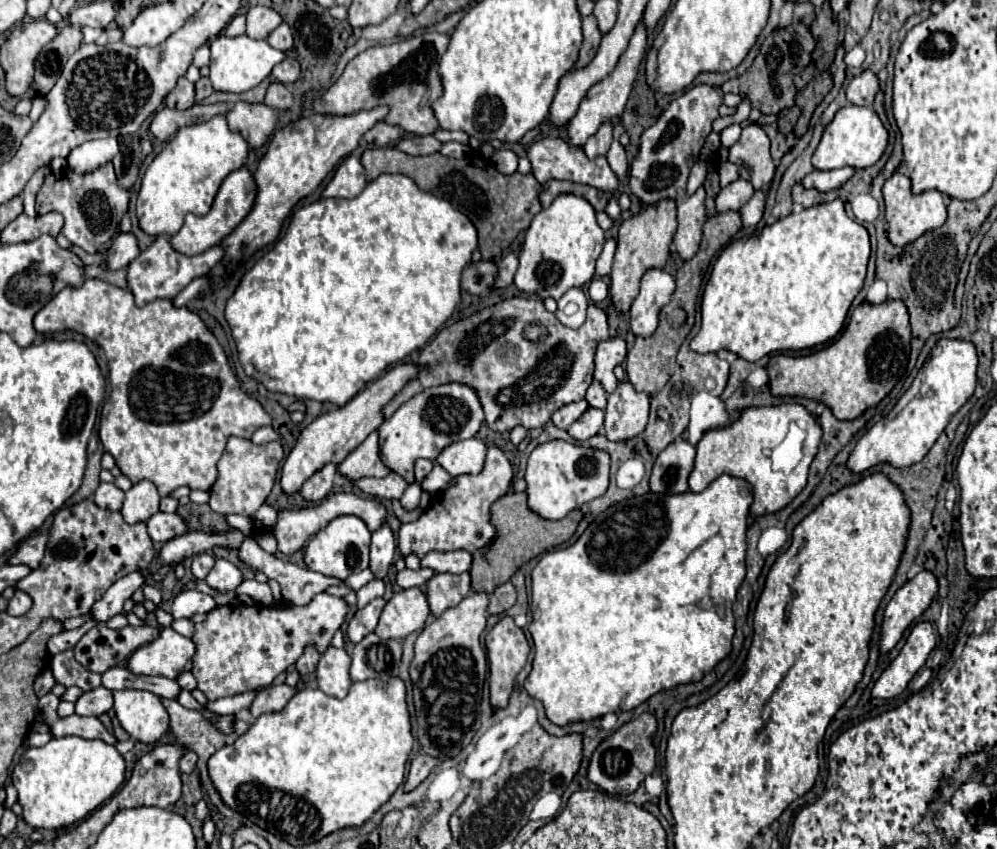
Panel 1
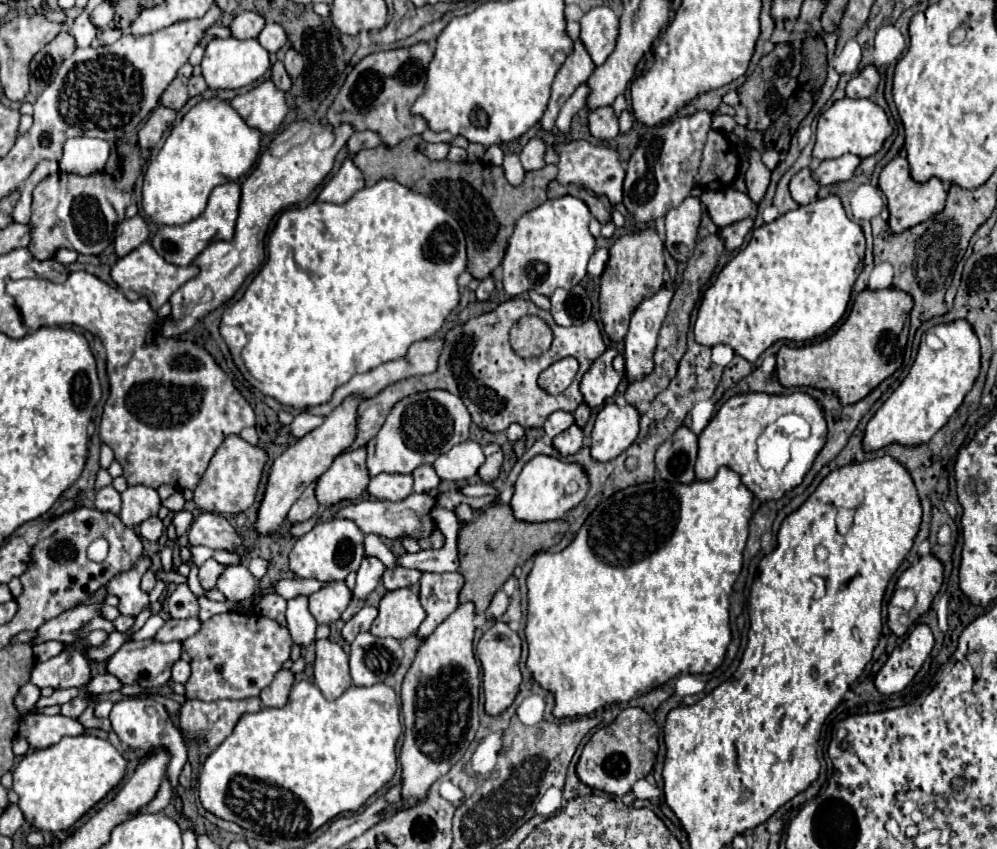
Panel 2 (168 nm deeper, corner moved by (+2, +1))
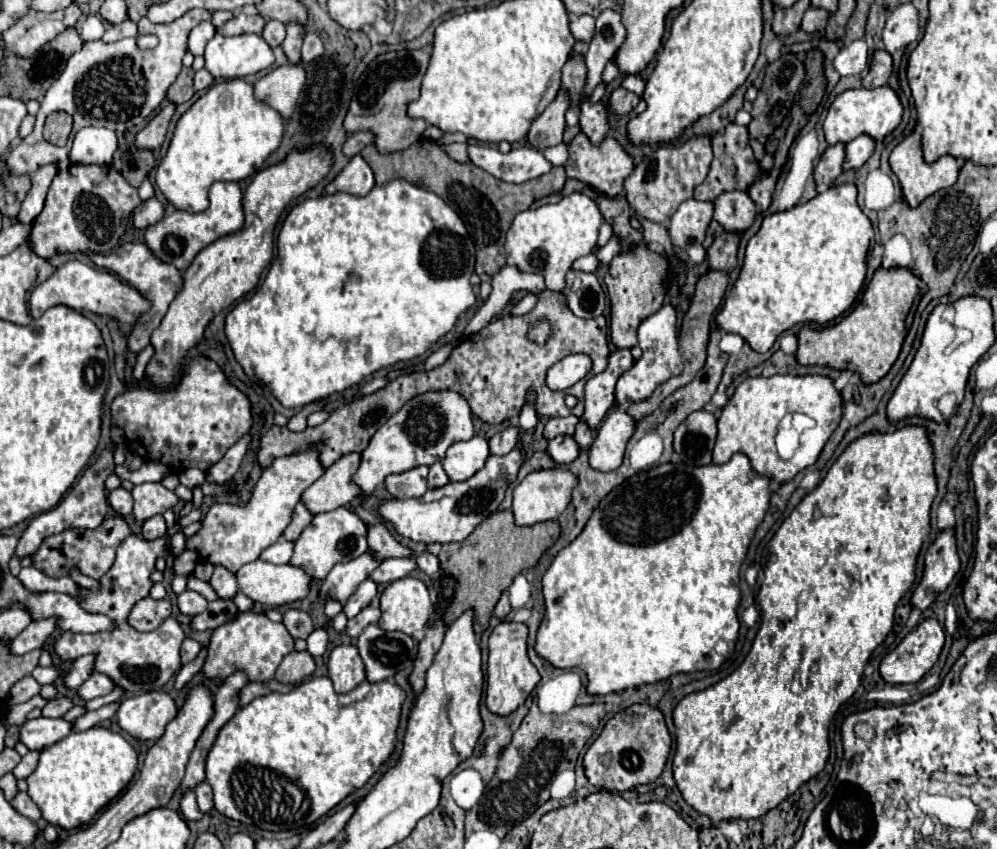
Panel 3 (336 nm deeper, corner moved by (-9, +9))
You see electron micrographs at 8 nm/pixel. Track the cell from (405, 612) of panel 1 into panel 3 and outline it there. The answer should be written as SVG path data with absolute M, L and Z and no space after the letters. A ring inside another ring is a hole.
M411 576L391 582L381 594L379 628L413 634L423 630L433 616L433 602L427 586Z

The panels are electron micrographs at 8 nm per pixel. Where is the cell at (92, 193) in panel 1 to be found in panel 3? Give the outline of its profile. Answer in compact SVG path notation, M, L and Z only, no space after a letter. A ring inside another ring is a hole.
M73 164L53 178L45 208L33 220L29 246L45 260L65 252L109 254L117 248L127 228L127 218L139 202L137 188L129 186L113 166Z

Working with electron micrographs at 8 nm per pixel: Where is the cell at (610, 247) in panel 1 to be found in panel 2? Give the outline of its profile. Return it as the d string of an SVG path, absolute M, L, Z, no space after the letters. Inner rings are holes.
M598 248L588 262L588 276L602 276L606 270L606 262L608 262L608 250Z

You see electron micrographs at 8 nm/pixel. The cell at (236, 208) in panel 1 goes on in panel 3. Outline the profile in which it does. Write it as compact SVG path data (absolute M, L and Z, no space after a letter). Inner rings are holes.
M215 182L209 190L209 208L199 214L189 214L185 210L173 210L171 214L163 216L159 222L145 228L145 244L149 250L165 264L173 264L177 270L187 270L193 258L215 242L221 236L227 236L231 232L237 232L243 226L243 192L237 182Z

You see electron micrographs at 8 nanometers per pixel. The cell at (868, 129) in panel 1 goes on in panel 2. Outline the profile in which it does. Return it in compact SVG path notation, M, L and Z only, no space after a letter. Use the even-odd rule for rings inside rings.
M842 98L834 102L820 118L818 118L818 130L816 130L816 144L812 156L818 160L834 160L842 154L850 152L858 158L874 156L884 140L892 134L892 126L884 114L884 110L872 102L872 100L852 100Z

